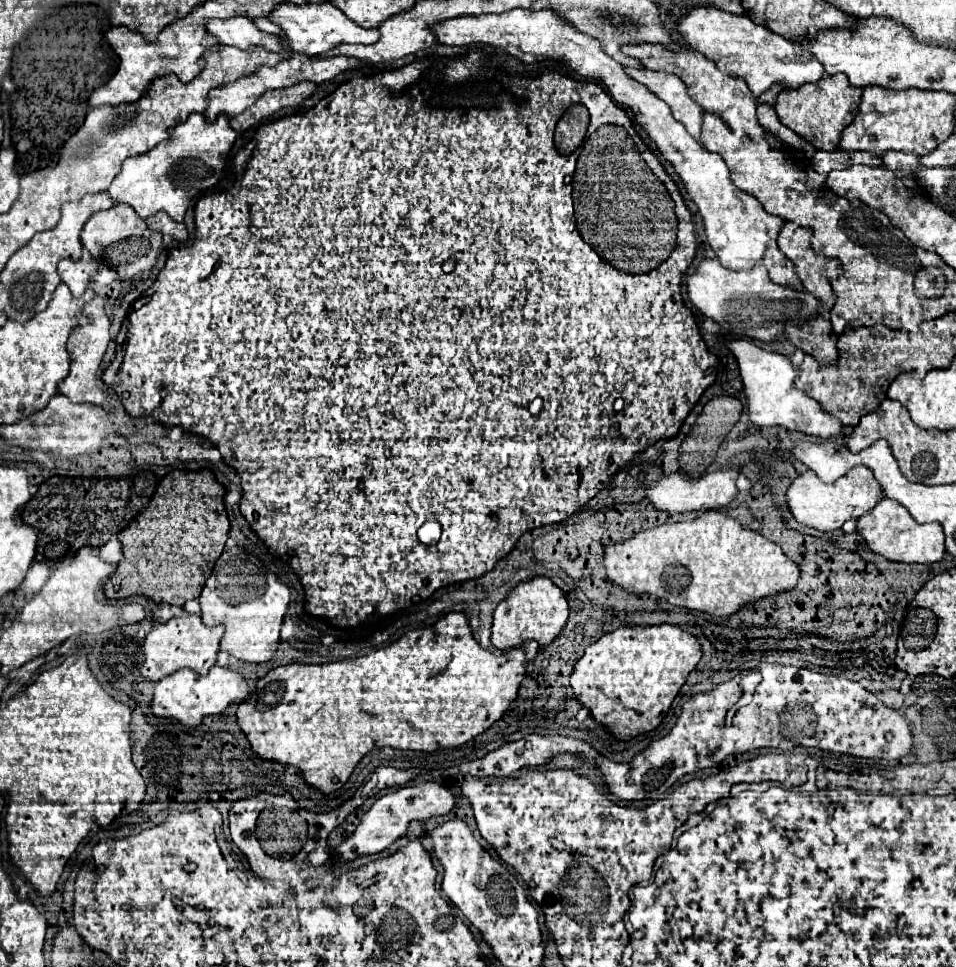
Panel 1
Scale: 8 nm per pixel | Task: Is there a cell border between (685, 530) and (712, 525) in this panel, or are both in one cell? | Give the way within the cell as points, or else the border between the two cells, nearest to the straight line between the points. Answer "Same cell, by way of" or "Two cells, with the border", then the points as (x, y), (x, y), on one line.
Same cell, by way of (699, 526)

